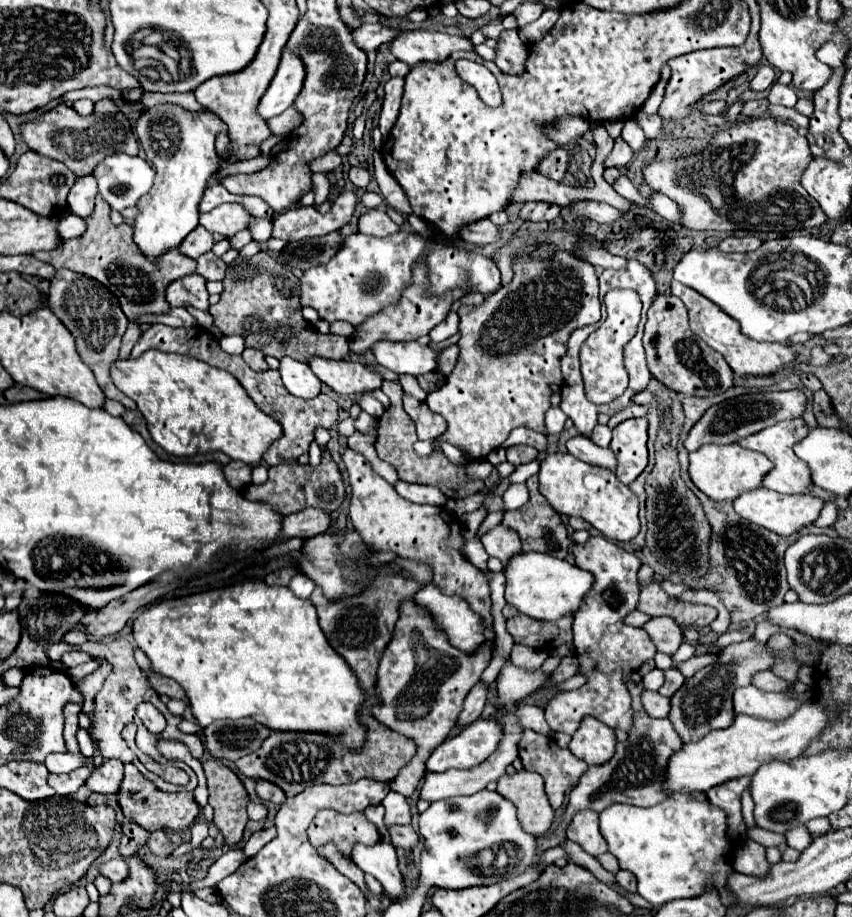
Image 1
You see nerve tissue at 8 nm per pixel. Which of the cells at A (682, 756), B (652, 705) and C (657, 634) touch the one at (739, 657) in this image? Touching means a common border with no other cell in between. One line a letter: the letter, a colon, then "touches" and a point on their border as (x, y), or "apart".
A: touches (710, 731)
B: touches (670, 708)
C: apart

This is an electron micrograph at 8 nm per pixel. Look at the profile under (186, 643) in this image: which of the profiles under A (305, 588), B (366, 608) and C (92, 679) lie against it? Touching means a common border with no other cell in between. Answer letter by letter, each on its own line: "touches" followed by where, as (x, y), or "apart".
A: touches (295, 594)
B: touches (333, 648)
C: apart

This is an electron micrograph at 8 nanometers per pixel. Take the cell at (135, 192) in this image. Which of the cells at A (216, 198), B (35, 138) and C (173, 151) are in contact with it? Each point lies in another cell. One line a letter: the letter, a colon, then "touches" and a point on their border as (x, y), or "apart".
A: apart
B: touches (110, 155)
C: touches (153, 180)

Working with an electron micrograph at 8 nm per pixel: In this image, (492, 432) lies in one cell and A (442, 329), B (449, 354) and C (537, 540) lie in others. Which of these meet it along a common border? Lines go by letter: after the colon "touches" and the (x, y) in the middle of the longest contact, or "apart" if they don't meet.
A: touches (458, 321)
B: touches (456, 361)
C: apart

